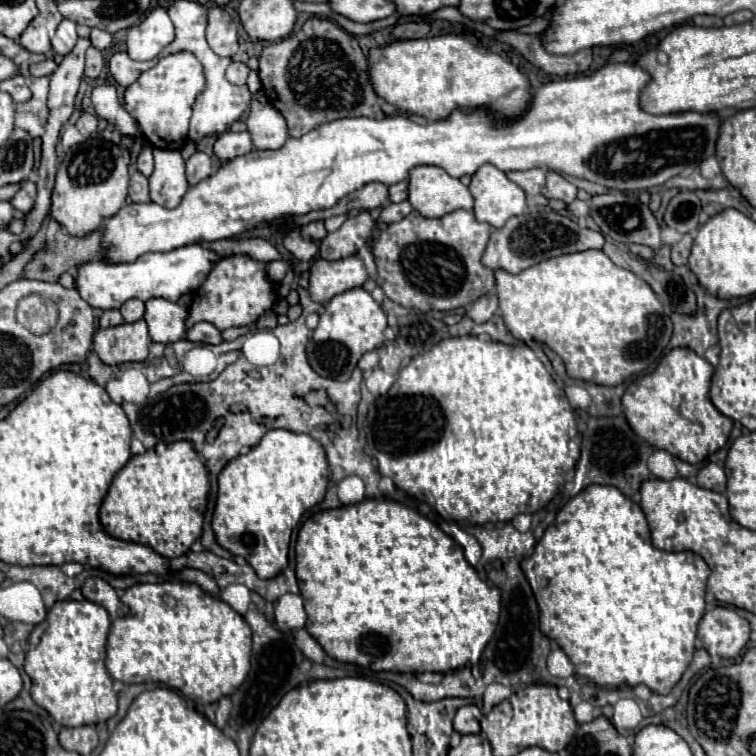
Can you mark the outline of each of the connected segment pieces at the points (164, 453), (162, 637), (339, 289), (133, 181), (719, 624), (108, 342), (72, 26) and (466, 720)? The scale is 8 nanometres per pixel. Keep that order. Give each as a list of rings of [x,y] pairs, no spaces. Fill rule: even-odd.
[[[186,441],[156,443],[144,455],[132,455],[130,461],[118,471],[100,507],[100,523],[104,531],[116,539],[146,545],[154,549],[158,555],[174,559],[174,557],[186,555],[192,543],[200,539],[208,493],[210,493],[208,469],[202,463],[200,455],[194,451],[192,443],[186,443]]]
[[[168,581],[168,583],[138,583],[130,589],[126,589],[126,593],[122,595],[122,601],[130,607],[130,615],[122,617],[122,619],[116,619],[112,625],[110,625],[110,633],[108,633],[108,649],[106,649],[106,669],[110,673],[112,679],[116,681],[122,681],[125,684],[139,684],[146,682],[158,682],[166,685],[178,692],[184,697],[192,699],[192,701],[202,701],[204,705],[208,703],[216,703],[220,697],[224,695],[232,695],[246,679],[248,671],[250,671],[250,645],[252,645],[252,631],[250,631],[250,625],[244,621],[244,617],[240,613],[236,613],[228,603],[224,603],[220,597],[216,595],[210,595],[206,593],[198,583],[186,583],[186,581]]]
[[[358,255],[338,259],[338,261],[324,261],[318,259],[310,271],[310,297],[314,301],[326,303],[334,295],[344,293],[354,287],[362,287],[368,279],[364,261]]]
[[[134,173],[130,177],[130,199],[134,203],[148,203],[150,195],[148,195],[148,179],[142,173]]]
[[[714,607],[702,617],[698,639],[710,655],[736,659],[750,641],[750,625],[732,609]]]
[[[146,321],[122,323],[118,327],[98,329],[94,335],[94,353],[106,365],[118,365],[128,361],[144,361],[148,357],[150,335]]]
[[[62,19],[62,23],[58,25],[54,37],[52,37],[52,49],[56,55],[68,55],[74,45],[76,45],[78,33],[76,33],[76,23],[70,19]]]
[[[476,705],[460,707],[454,717],[454,731],[466,735],[466,733],[480,733],[480,709]]]

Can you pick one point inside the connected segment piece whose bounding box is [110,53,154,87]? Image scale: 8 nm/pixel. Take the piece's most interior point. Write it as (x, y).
(125, 70)

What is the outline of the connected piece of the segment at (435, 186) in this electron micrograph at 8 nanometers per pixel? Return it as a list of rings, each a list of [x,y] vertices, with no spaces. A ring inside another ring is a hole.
[[[420,165],[410,169],[408,173],[408,201],[410,205],[424,217],[442,217],[456,209],[472,211],[474,199],[466,185],[462,185],[458,179],[450,177],[444,169],[432,167],[432,165]]]

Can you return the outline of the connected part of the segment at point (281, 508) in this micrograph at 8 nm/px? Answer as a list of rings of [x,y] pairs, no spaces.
[[[286,429],[268,431],[256,447],[232,459],[218,477],[218,499],[212,519],[212,529],[216,533],[218,543],[224,549],[228,549],[232,555],[244,557],[254,567],[260,579],[276,577],[288,565],[288,547],[294,527],[298,525],[300,517],[326,495],[328,477],[330,471],[328,471],[326,453],[316,439]]]

